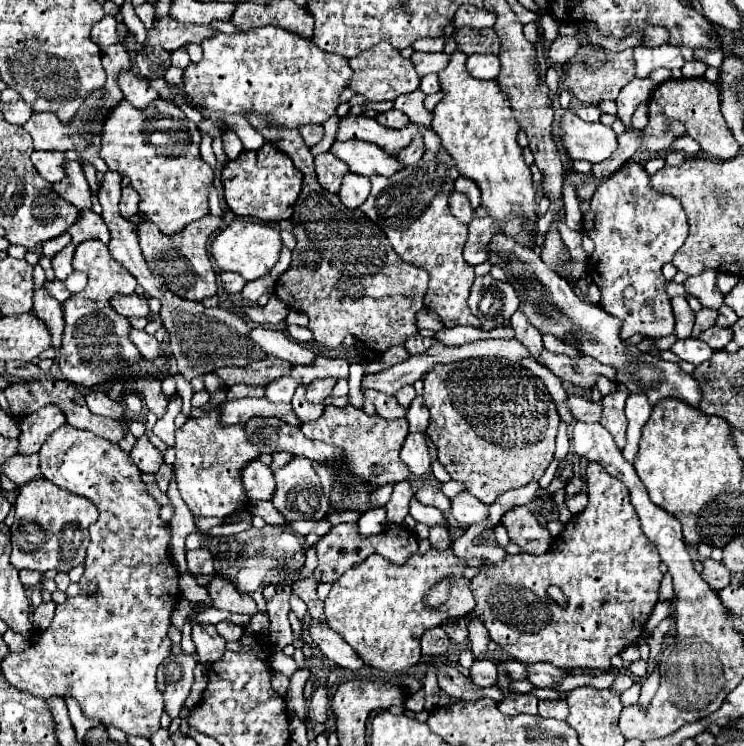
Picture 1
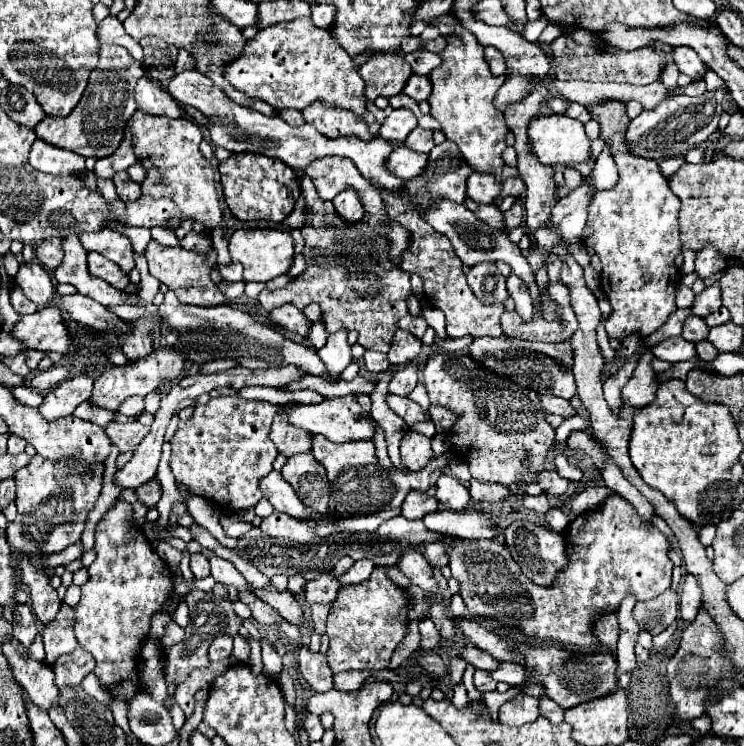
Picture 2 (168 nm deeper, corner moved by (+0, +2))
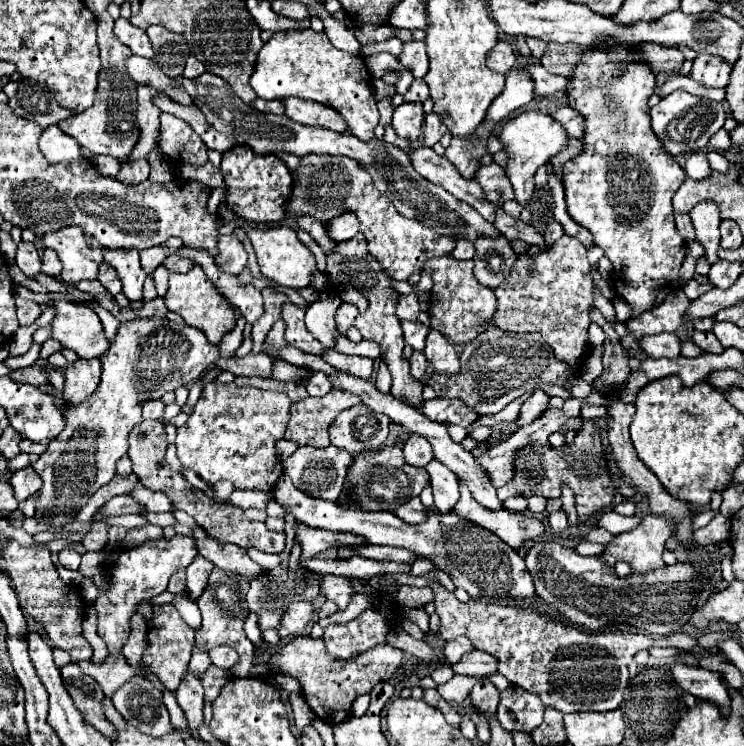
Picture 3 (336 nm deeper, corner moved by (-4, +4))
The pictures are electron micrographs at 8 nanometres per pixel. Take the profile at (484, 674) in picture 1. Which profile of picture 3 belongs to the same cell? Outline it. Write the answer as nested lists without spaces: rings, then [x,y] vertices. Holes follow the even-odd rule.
[[[480,679],[470,691],[470,703],[474,711],[484,715],[486,719],[498,713],[498,701],[500,701],[500,693],[488,679]]]

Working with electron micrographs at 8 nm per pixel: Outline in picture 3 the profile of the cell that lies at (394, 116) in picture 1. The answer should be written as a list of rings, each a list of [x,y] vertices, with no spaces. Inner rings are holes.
[[[402,103],[400,107],[394,109],[392,127],[398,137],[416,141],[422,133],[422,125],[424,125],[422,103]]]

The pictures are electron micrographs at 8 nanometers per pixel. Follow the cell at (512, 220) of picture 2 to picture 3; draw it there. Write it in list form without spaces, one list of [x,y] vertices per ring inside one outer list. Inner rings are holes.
[[[524,111],[518,117],[506,121],[506,125],[502,127],[500,135],[498,135],[504,151],[508,153],[508,165],[506,165],[506,175],[514,185],[516,191],[516,201],[522,205],[528,205],[532,195],[534,195],[534,175],[536,169],[544,163],[548,163],[548,159],[552,155],[556,155],[562,147],[566,147],[568,137],[566,131],[562,129],[562,125],[558,121],[554,121],[550,115],[542,113],[542,111]]]

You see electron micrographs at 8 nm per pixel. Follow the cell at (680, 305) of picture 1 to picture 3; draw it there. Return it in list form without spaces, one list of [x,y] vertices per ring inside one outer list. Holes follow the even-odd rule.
[[[694,331],[692,333],[692,341],[704,351],[704,353],[722,353],[724,347],[720,345],[720,341],[716,339],[716,335],[712,331],[704,333],[704,331]]]

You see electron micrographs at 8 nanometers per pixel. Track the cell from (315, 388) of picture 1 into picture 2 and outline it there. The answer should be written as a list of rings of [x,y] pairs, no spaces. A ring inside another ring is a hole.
[[[338,331],[336,335],[330,335],[326,345],[322,349],[318,349],[318,355],[324,361],[324,365],[328,367],[328,375],[332,375],[332,381],[336,381],[340,377],[340,373],[352,361],[350,345],[346,341],[346,331]]]

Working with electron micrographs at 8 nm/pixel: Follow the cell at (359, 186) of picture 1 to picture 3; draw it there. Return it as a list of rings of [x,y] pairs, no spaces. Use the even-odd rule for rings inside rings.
[[[342,213],[340,217],[332,219],[328,223],[328,235],[332,241],[336,243],[342,243],[342,241],[348,241],[352,239],[354,235],[358,233],[358,219],[354,217],[354,213]]]

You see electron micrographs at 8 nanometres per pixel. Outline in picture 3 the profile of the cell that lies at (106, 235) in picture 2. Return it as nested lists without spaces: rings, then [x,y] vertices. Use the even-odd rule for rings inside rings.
[[[104,249],[104,261],[108,261],[116,271],[122,281],[122,293],[130,301],[142,301],[142,285],[146,279],[146,273],[140,265],[138,251],[114,251],[114,249]]]

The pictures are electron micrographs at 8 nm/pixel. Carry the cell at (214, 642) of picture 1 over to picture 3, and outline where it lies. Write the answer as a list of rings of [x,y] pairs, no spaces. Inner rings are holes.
[[[218,645],[218,647],[210,649],[210,661],[220,669],[232,669],[238,663],[238,653],[236,653],[236,649],[232,649],[228,645],[226,647]]]

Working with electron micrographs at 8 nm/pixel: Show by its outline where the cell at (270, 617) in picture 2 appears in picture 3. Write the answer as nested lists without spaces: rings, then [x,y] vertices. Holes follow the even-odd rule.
[[[304,601],[290,603],[290,607],[282,617],[282,629],[294,635],[300,635],[308,631],[308,627],[314,623],[314,613],[316,613],[316,607],[312,603],[304,603]]]

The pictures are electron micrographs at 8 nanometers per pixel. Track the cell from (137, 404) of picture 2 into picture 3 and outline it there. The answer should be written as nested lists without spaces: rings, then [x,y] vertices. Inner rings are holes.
[[[148,401],[148,403],[144,403],[144,407],[142,407],[142,417],[144,419],[154,419],[154,421],[158,421],[162,415],[164,415],[164,403],[162,401]]]

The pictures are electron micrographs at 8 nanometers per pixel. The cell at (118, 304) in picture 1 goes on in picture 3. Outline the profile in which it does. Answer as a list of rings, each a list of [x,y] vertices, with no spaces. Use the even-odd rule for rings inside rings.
[[[64,227],[42,235],[42,247],[54,249],[62,261],[64,283],[80,283],[84,279],[96,279],[98,265],[104,261],[100,249],[104,249],[94,237],[88,237],[80,227]]]

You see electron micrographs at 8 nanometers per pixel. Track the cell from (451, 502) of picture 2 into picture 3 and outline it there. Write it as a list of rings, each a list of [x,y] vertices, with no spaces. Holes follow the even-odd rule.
[[[432,459],[430,465],[426,467],[432,483],[432,493],[434,493],[434,505],[440,513],[448,513],[454,509],[456,501],[460,499],[460,489],[458,489],[458,477],[440,461]]]

